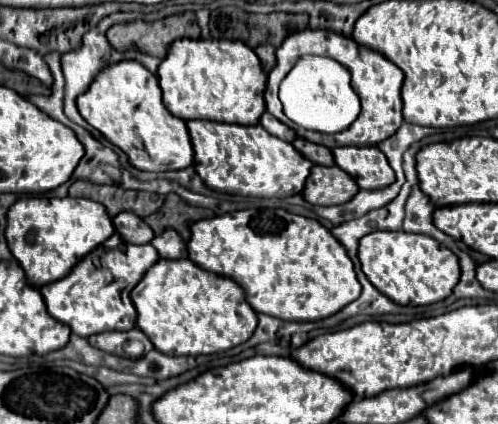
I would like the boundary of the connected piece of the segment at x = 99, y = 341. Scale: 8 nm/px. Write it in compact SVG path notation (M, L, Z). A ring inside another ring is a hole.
M133 328L133 330L127 330L127 332L101 332L101 334L95 334L95 336L89 336L87 338L91 346L103 350L103 352L111 352L115 356L125 356L123 352L123 344L127 340L139 340L145 344L145 352L153 350L153 344L151 340L139 330L139 328Z

